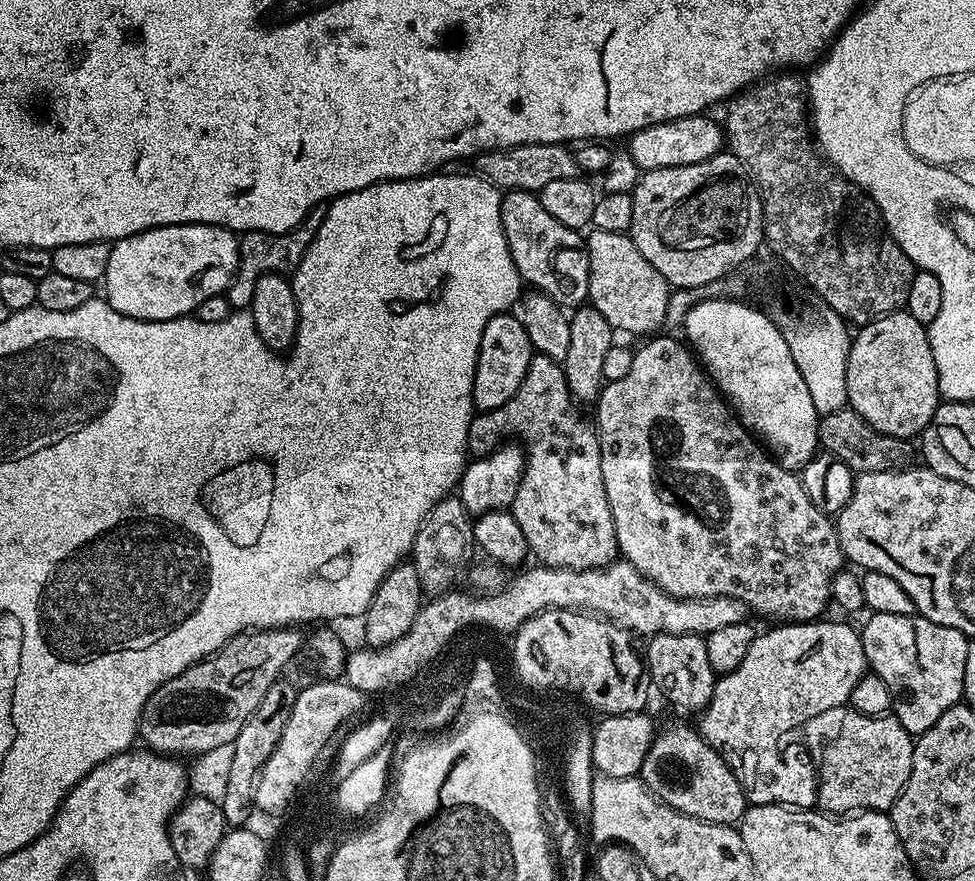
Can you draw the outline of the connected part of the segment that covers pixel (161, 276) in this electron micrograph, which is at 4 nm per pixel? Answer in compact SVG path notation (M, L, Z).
M163 224L161 228L147 228L136 236L115 241L110 250L110 262L106 262L106 274L102 281L103 295L108 305L118 314L139 320L178 320L195 313L206 298L227 293L236 267L240 261L237 233L221 228L219 224Z

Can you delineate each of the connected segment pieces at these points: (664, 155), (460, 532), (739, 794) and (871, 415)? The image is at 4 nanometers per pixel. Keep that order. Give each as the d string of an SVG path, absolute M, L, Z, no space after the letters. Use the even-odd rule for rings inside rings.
M711 115L680 116L676 120L667 120L661 124L651 124L638 130L626 140L626 149L630 158L644 172L653 172L659 168L674 166L694 166L719 156L726 144L726 133L719 123L711 120Z
M449 494L439 500L426 514L422 526L412 543L410 553L411 563L415 564L418 572L418 581L423 591L428 594L443 594L451 592L457 587L460 575L469 571L473 563L474 541L472 539L473 517L469 516L466 506L456 494Z
M676 724L661 732L659 729L652 737L652 745L648 747L638 776L663 804L696 820L736 826L744 817L746 797L743 786L695 727Z
M901 310L868 321L857 332L860 333L857 336L855 333L850 340L846 366L846 390L850 408L882 435L919 437L942 403L938 390L938 370L934 366L934 350L930 350L933 337L929 329L907 310Z

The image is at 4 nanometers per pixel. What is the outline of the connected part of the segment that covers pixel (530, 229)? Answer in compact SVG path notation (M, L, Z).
M505 191L500 197L502 230L521 281L535 291L546 294L565 310L575 310L588 300L590 262L586 240L577 229L562 226L542 206L534 192Z

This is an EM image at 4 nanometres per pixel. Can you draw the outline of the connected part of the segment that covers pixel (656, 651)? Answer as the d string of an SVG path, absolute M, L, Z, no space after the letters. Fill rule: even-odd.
M658 633L647 641L646 672L651 683L660 687L660 692L676 708L699 714L712 702L718 674L710 666L706 655L704 636L690 634ZM656 683L656 684L655 684Z

